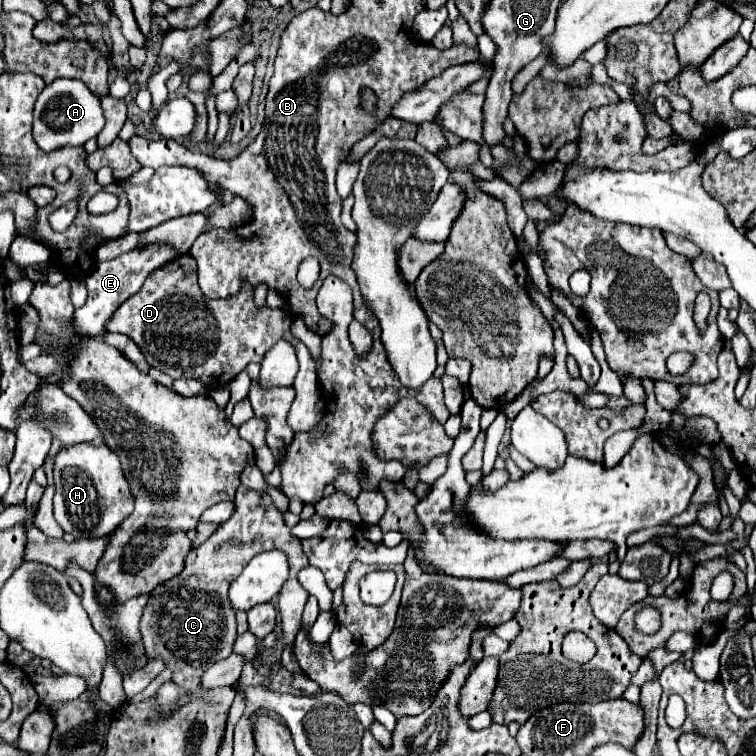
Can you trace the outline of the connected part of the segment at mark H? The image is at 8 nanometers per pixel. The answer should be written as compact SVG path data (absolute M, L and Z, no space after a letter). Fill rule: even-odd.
M71 445L61 447L55 457L55 521L65 533L79 537L103 537L113 533L133 511L133 495L123 477L119 457L107 445Z

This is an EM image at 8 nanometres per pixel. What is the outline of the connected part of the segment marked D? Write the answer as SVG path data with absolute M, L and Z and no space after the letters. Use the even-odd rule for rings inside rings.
M179 255L177 259L169 261L161 269L155 269L151 277L143 283L139 293L131 295L107 321L109 333L123 333L129 335L139 349L143 351L147 363L173 379L181 377L201 377L201 381L215 389L225 387L237 373L241 373L249 363L261 363L265 353L283 337L283 333L291 327L293 317L283 309L259 309L253 303L251 286L246 283L244 299L207 299L197 283L197 269L195 259L191 255Z

